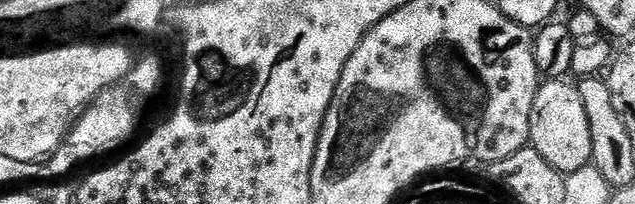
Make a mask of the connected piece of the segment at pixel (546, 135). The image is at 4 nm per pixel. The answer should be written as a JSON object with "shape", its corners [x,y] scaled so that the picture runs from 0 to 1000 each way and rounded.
{"shape":[[[896,382],[860,387],[849,402],[847,451],[844,456],[844,495],[838,495],[838,574],[835,578],[835,691],[833,716],[844,730],[844,750],[850,750],[850,770],[857,770],[857,789],[863,789],[863,809],[869,809],[869,828],[885,843],[887,858],[899,858],[907,848],[907,828],[931,814],[929,775],[932,770],[932,632],[926,613],[926,554],[920,539],[920,495],[913,475],[909,422]]]}

